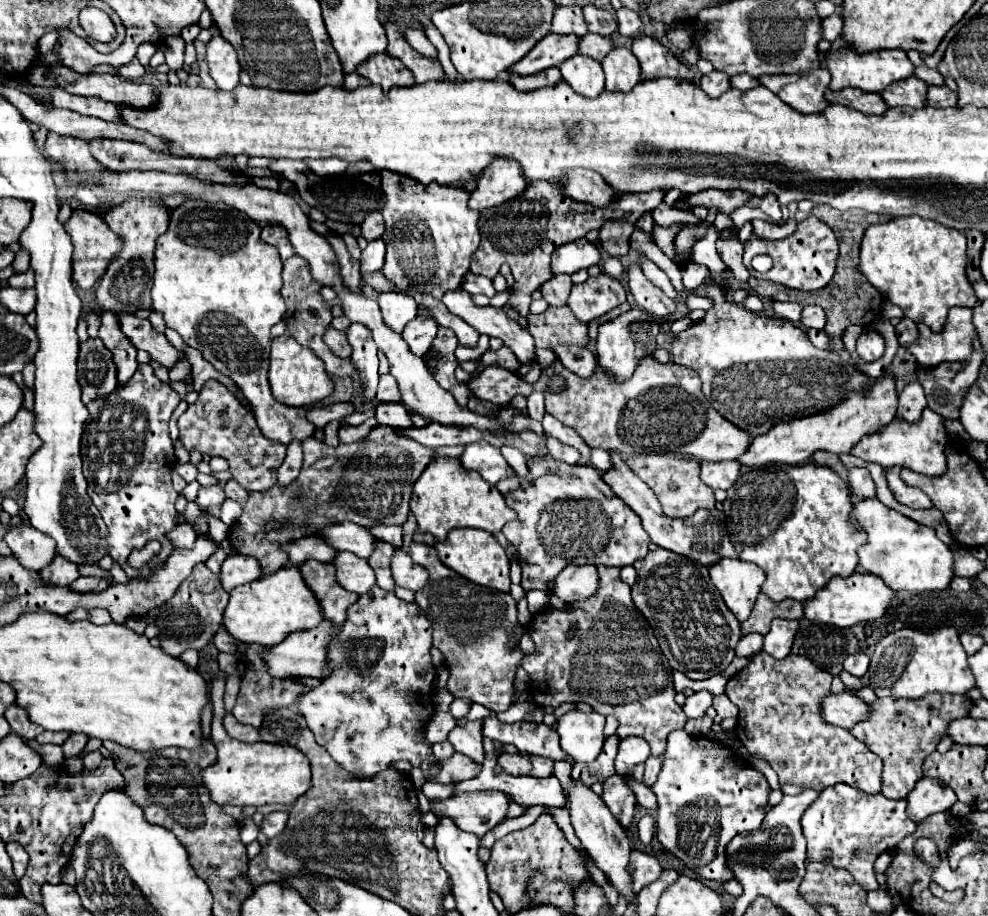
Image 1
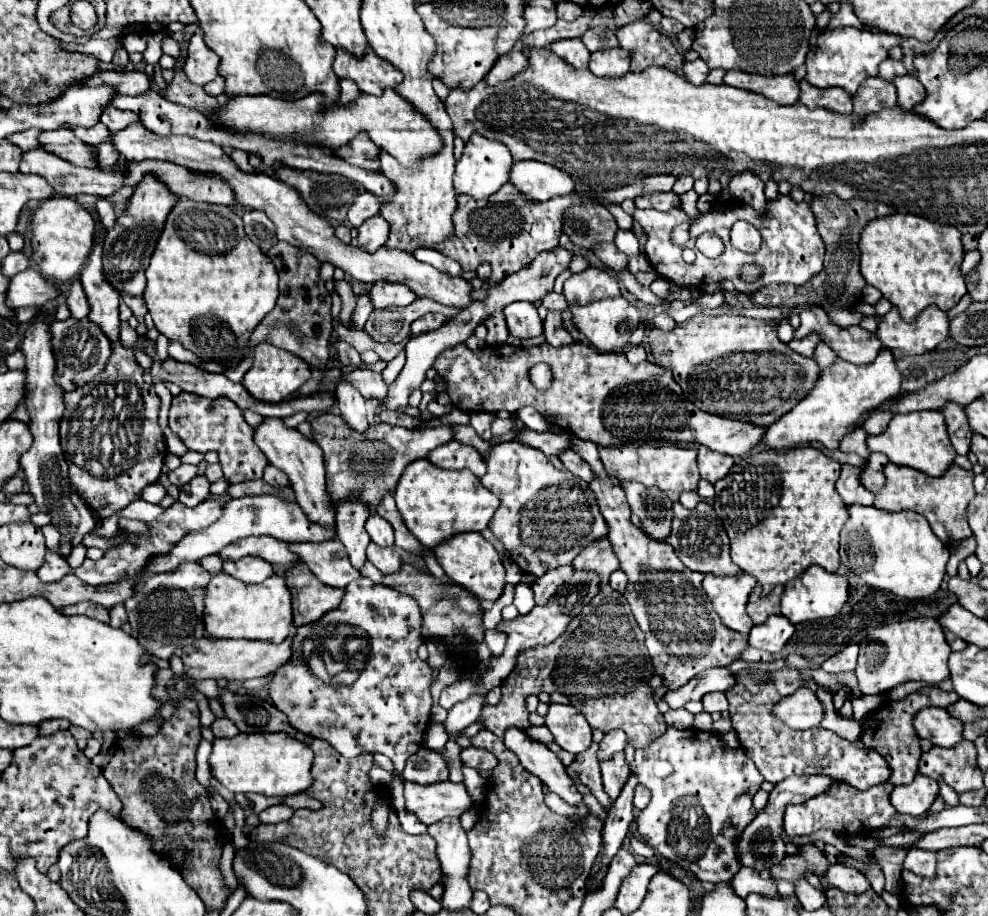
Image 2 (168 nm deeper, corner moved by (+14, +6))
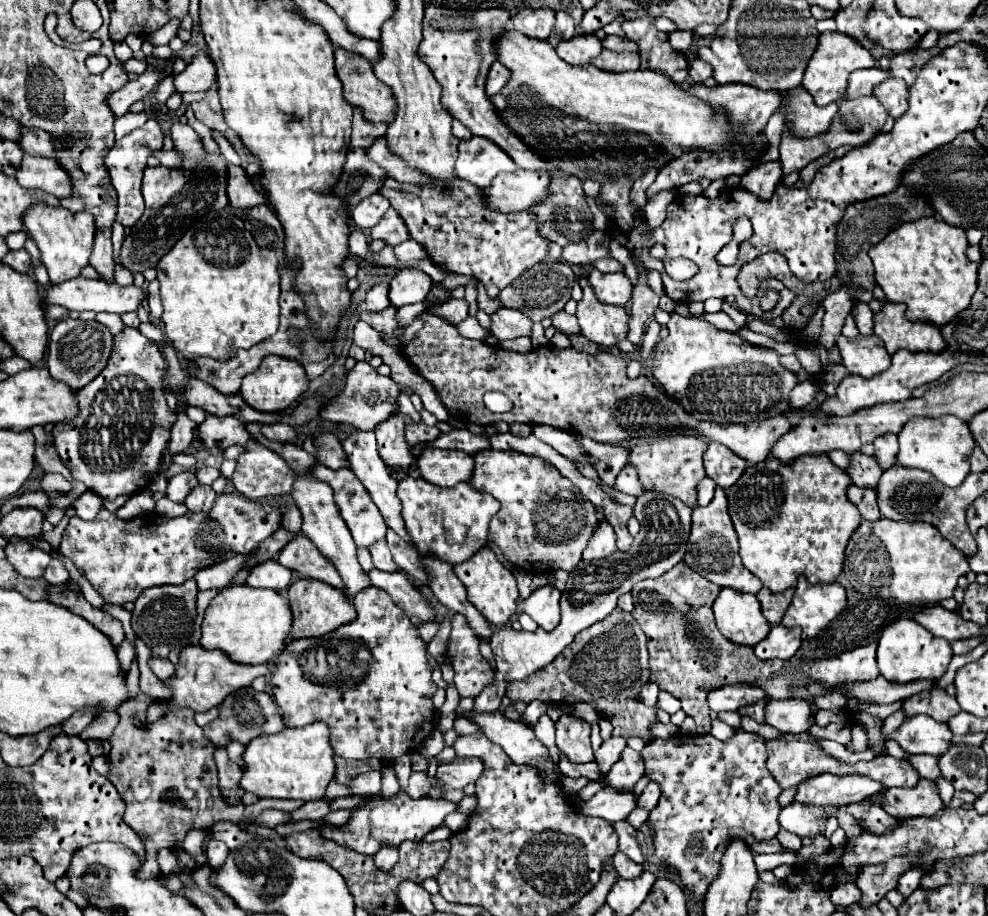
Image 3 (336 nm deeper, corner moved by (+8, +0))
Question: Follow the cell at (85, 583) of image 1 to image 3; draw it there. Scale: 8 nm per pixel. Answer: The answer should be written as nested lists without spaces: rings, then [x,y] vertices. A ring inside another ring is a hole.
[[[223,493],[207,513],[185,513],[183,517],[161,517],[147,513],[129,521],[101,507],[97,519],[71,519],[63,531],[59,551],[71,557],[95,591],[107,601],[123,605],[135,601],[141,591],[155,585],[179,585],[195,577],[203,567],[221,563],[235,555],[247,555],[281,525],[281,509],[251,501],[237,493]]]

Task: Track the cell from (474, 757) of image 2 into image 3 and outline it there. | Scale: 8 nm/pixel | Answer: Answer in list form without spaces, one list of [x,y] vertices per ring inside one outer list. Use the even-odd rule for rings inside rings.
[[[453,759],[451,763],[441,763],[435,777],[441,781],[441,791],[463,789],[467,783],[475,783],[483,773],[483,763],[479,759]]]

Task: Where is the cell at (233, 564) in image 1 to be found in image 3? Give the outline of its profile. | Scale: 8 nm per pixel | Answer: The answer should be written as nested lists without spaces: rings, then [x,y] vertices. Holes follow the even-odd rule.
[[[271,561],[271,563],[261,563],[259,567],[255,567],[255,571],[251,571],[251,575],[247,577],[247,585],[281,591],[291,585],[291,577],[293,577],[291,569],[279,565],[277,561]]]

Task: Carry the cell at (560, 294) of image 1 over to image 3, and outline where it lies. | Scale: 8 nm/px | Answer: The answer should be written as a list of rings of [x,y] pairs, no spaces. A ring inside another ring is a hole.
[[[561,311],[561,313],[555,313],[551,319],[553,319],[553,325],[557,327],[557,331],[561,331],[565,335],[579,335],[579,325],[577,325],[575,315],[567,315],[565,311]]]

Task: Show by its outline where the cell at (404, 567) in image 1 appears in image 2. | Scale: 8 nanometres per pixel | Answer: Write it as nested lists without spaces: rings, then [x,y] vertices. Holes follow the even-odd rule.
[[[369,543],[367,547],[367,559],[383,573],[383,575],[389,575],[389,573],[397,573],[403,565],[399,553],[391,547],[379,547],[377,543]]]

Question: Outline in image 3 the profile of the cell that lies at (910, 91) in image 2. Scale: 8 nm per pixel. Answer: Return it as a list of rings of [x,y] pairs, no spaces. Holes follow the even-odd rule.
[[[889,77],[873,89],[873,97],[879,99],[879,103],[889,111],[893,119],[897,119],[903,115],[903,111],[907,111],[907,91],[909,87],[903,79]]]

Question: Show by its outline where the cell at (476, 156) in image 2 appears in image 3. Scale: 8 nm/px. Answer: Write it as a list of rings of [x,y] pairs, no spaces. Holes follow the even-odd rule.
[[[471,137],[459,143],[459,157],[455,163],[459,179],[477,187],[489,187],[501,171],[515,171],[515,161],[491,139]]]

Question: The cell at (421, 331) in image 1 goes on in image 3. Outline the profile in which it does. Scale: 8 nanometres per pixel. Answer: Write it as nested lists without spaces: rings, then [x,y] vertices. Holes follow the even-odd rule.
[[[467,317],[467,319],[465,319],[465,321],[461,321],[457,327],[459,327],[459,333],[461,333],[463,337],[469,337],[469,339],[485,341],[485,339],[487,339],[487,335],[489,335],[489,333],[487,333],[487,329],[483,329],[475,317]]]

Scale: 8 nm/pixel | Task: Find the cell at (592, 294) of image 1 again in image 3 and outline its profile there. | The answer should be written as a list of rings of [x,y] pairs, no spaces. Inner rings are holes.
[[[593,269],[589,273],[591,285],[595,287],[595,293],[601,303],[611,303],[611,305],[625,305],[631,299],[633,285],[627,279],[623,271],[619,273],[601,273]]]

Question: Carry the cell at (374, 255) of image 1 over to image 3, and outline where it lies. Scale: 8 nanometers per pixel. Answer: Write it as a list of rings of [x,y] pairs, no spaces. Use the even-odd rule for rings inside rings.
[[[389,207],[387,213],[383,215],[383,219],[371,229],[371,239],[385,239],[387,245],[391,245],[391,247],[399,245],[401,241],[407,241],[409,237],[411,235],[407,231],[405,221],[393,207]]]

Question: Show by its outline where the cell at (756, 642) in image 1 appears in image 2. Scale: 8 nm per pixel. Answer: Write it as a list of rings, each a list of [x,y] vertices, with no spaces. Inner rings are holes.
[[[713,573],[705,575],[703,589],[709,595],[713,609],[717,611],[725,627],[745,635],[751,631],[753,623],[745,613],[745,605],[755,583],[757,583],[755,577],[749,573],[729,575],[729,577],[713,575]]]

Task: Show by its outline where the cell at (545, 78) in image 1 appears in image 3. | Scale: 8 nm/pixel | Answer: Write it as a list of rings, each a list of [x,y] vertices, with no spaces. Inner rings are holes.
[[[495,61],[487,75],[487,95],[493,97],[495,93],[499,93],[503,89],[503,85],[509,81],[509,77],[511,77],[509,71],[499,61]]]

